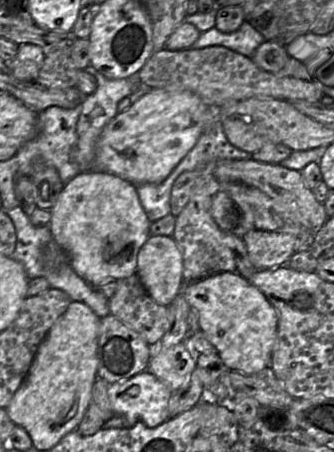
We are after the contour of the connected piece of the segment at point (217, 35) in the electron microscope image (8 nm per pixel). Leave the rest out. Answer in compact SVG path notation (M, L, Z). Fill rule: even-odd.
M244 21L238 30L231 33L223 33L214 27L201 33L198 40L189 49L223 46L251 58L264 42L264 37L247 21Z

